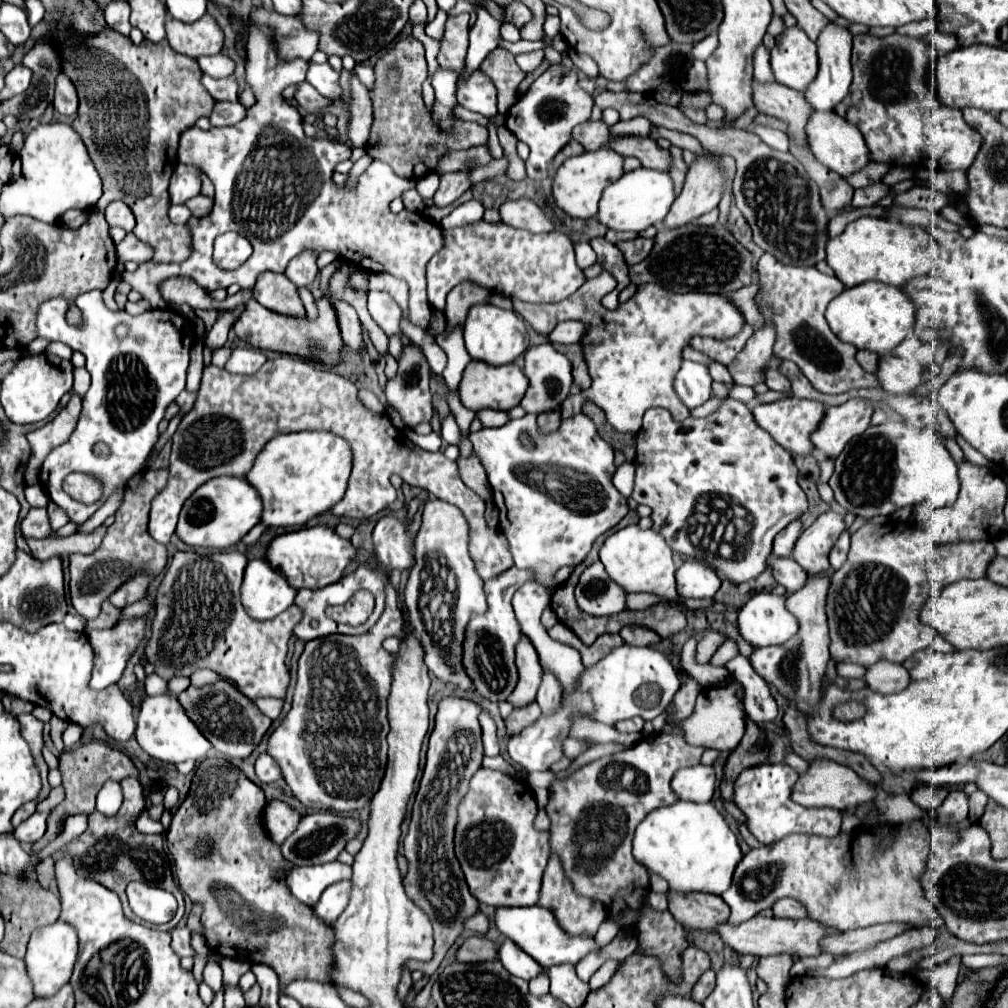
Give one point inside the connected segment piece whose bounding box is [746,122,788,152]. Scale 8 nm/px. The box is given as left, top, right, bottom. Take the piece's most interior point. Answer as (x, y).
(775, 139)

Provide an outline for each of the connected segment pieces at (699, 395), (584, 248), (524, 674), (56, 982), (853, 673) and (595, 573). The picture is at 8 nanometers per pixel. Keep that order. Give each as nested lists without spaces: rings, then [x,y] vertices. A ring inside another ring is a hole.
[[[684,360],[676,378],[674,378],[674,390],[680,396],[680,400],[688,408],[696,408],[704,404],[712,396],[712,378],[708,374],[706,364]]]
[[[578,242],[576,244],[576,264],[580,268],[588,268],[596,262],[596,256],[594,256],[594,250],[590,248],[588,242]]]
[[[522,636],[522,640],[518,642],[516,666],[518,666],[520,680],[516,690],[510,694],[508,702],[514,708],[526,708],[536,700],[536,694],[542,682],[542,666],[538,662],[538,654],[526,636]]]
[[[56,920],[52,924],[40,926],[32,932],[32,938],[28,942],[28,952],[26,952],[26,966],[28,974],[34,982],[34,994],[36,996],[52,996],[56,994],[72,976],[72,968],[78,956],[78,934],[74,932],[72,924],[66,924],[64,920]]]
[[[840,662],[836,668],[838,668],[838,676],[844,676],[844,678],[864,678],[866,674],[866,668],[854,662]]]
[[[600,562],[588,566],[576,586],[578,606],[592,616],[612,616],[626,610],[628,592],[614,584]]]

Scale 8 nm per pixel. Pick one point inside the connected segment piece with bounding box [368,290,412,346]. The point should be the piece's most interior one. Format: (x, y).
(381, 305)

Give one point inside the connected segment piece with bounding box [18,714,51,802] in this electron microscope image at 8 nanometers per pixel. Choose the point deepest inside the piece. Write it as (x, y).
(31, 727)

